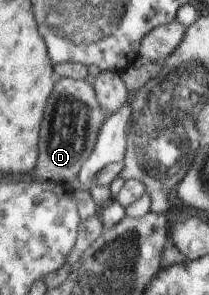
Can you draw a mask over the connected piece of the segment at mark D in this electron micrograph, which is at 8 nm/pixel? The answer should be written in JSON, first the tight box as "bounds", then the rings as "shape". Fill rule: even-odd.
{"bounds":[29,79,107,185],"shape":[[[61,79],[53,93],[49,95],[49,103],[45,107],[41,135],[39,135],[39,161],[29,173],[35,175],[35,180],[51,181],[69,185],[77,177],[85,160],[95,147],[98,133],[103,122],[107,119],[106,111],[97,101],[91,79]],[[59,125],[59,131],[57,131]]]}

